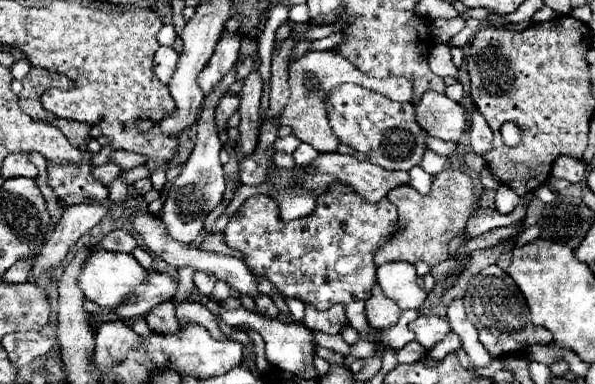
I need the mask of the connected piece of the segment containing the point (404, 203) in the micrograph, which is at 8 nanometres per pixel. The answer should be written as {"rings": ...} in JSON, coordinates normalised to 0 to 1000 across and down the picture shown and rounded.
{"rings":[[[753,440],[726,466],[726,492],[719,508],[706,508],[689,482],[659,492],[649,508],[669,539],[669,602],[655,617],[655,633],[639,638],[629,664],[629,685],[642,690],[652,680],[713,680],[719,690],[736,690],[753,674],[753,633],[760,617],[780,607],[787,570],[800,555],[800,487],[787,451]]]}

